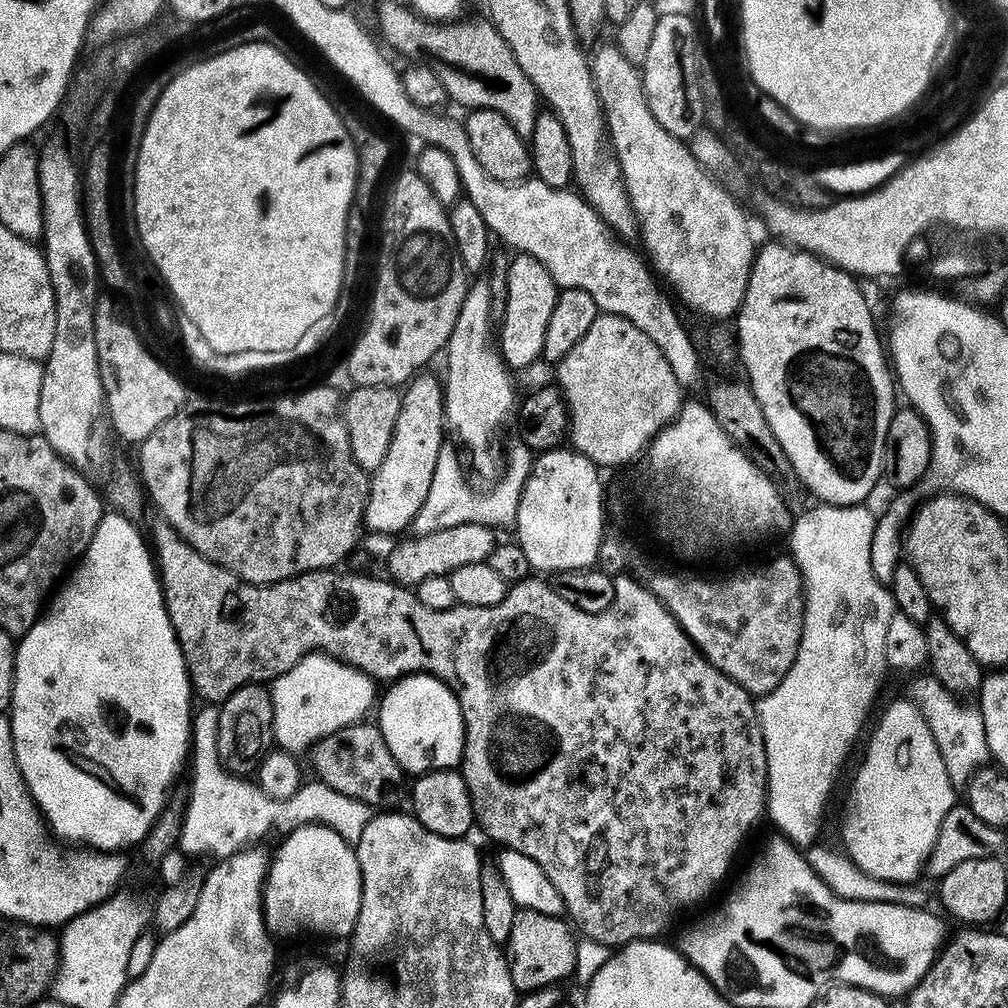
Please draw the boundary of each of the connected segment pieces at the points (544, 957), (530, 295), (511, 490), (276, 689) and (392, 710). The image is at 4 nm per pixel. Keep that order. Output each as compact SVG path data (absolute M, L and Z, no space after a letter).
M538 910L517 911L514 926L510 926L510 936L506 945L508 969L517 993L537 992L540 988L559 985L559 980L566 979L576 968L576 940L578 941L577 933L567 919L550 914L538 914Z
M523 254L513 255L510 259L510 274L506 282L506 314L498 325L498 347L500 357L509 369L528 368L542 357L542 342L546 342L546 326L558 289L550 270L538 262L538 258Z
M519 442L513 444L512 461L509 464L507 461L502 475L495 481L497 484L493 492L479 492L478 489L471 488L464 477L464 468L460 465L461 453L455 447L445 446L438 454L434 478L430 481L429 492L426 493L426 502L422 502L422 510L418 510L413 518L411 531L416 534L430 534L463 524L481 524L493 530L511 529L518 514L520 491L524 489L524 480L530 474L534 459L534 453L526 445Z
M313 654L304 656L286 674L271 681L274 722L272 735L283 751L307 753L312 745L351 724L365 719L368 707L377 699L377 685L372 677L333 656Z
M427 674L402 676L387 688L388 693L378 700L380 733L405 773L455 769L464 759L464 719L456 695L441 680Z

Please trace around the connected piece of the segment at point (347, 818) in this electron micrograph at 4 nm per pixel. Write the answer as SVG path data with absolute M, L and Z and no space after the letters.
M209 704L200 707L193 715L190 745L192 778L178 843L185 855L192 857L206 854L221 860L250 845L261 843L260 840L274 830L279 834L287 834L306 824L324 824L353 846L361 840L366 822L372 817L372 809L368 804L338 794L318 780L303 783L290 799L270 798L259 783L250 782L251 779L237 776L224 767L218 757L217 744L220 709L217 705Z

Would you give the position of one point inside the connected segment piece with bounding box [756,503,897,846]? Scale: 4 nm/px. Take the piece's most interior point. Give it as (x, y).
(809, 721)

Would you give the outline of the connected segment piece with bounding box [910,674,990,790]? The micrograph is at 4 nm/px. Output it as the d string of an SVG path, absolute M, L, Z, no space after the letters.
M931 674L920 676L913 682L910 700L919 708L926 726L930 726L930 732L938 742L938 750L946 762L946 772L950 774L952 787L963 789L970 777L990 760L986 746L986 726L982 726L979 707L975 703L963 704L965 701L959 695L952 693Z

